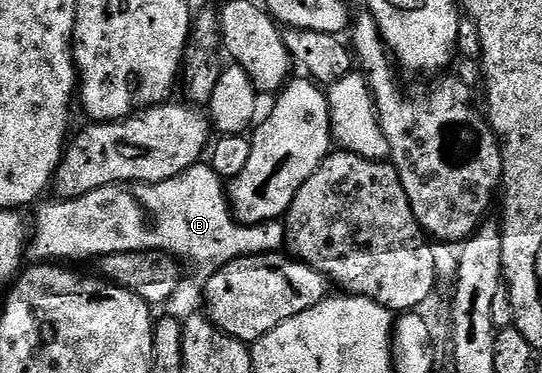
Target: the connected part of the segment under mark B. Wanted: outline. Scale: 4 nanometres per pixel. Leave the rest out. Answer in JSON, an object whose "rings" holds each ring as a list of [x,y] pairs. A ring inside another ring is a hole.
{"rings":[[[206,162],[160,184],[118,183],[106,185],[87,196],[53,201],[37,205],[36,228],[33,227],[30,240],[31,255],[43,256],[41,259],[46,262],[68,262],[76,257],[96,260],[120,252],[164,251],[180,260],[188,258],[203,274],[211,274],[224,264],[246,255],[277,253],[286,240],[286,228],[281,221],[259,226],[238,222],[230,208],[224,180]]]}

